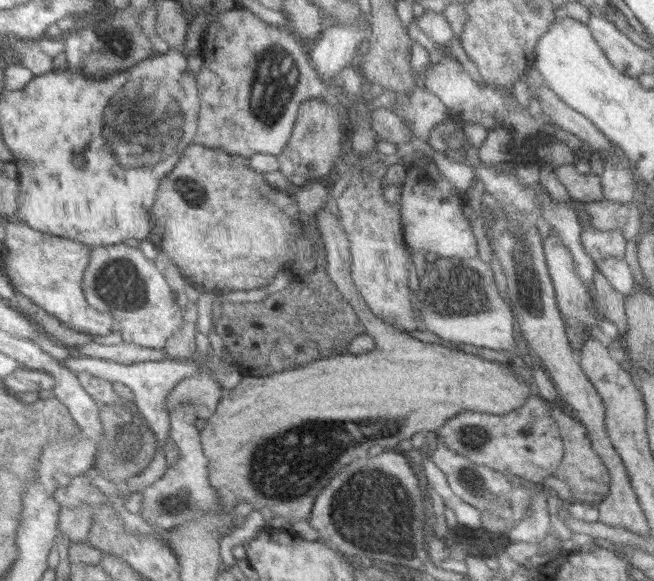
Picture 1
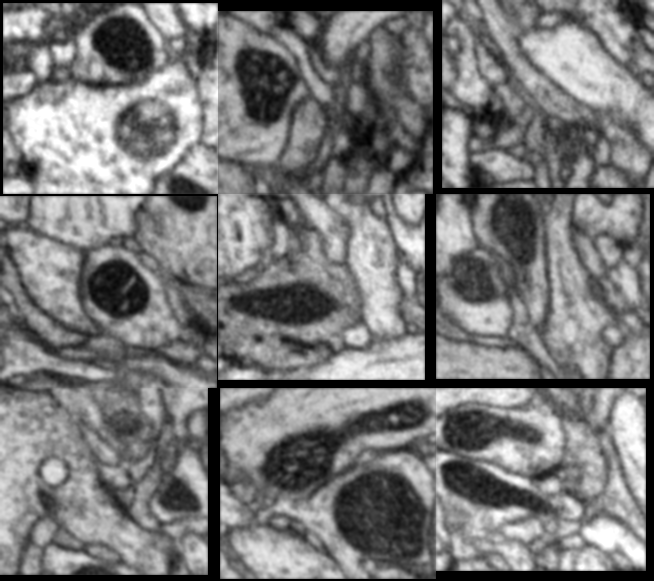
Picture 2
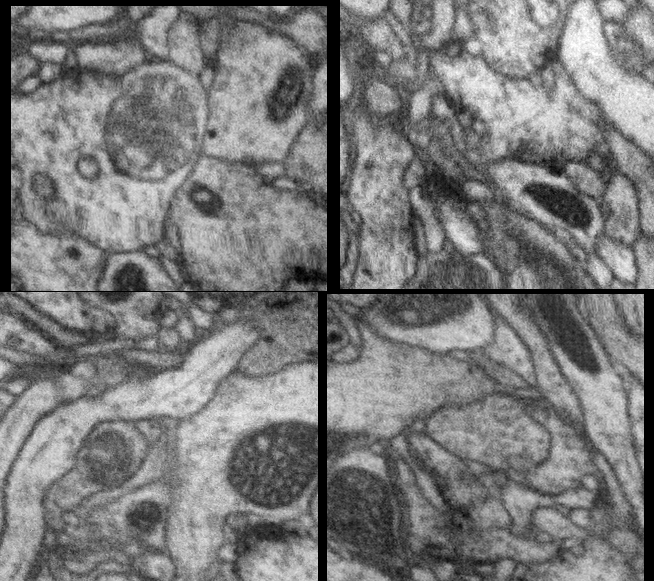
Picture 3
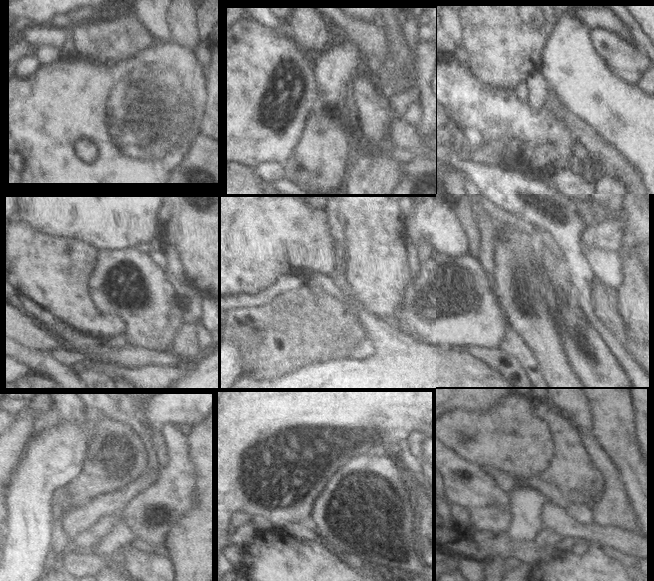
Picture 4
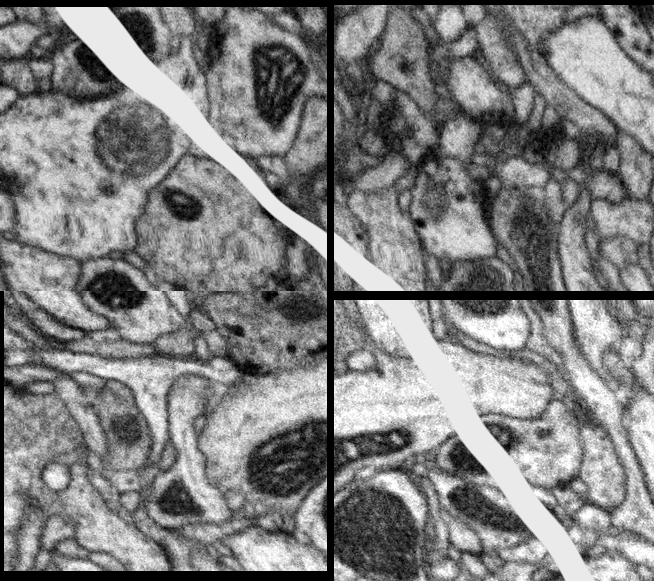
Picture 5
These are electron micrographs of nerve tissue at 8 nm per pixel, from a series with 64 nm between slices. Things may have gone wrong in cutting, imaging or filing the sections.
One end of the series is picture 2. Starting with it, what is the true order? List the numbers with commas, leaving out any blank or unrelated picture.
2, 5, 1, 4, 3

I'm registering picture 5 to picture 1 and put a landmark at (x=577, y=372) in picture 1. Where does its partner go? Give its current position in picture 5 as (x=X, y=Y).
(x=592, y=374)

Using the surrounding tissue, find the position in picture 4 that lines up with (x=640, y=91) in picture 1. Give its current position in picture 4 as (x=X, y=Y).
(x=640, y=97)

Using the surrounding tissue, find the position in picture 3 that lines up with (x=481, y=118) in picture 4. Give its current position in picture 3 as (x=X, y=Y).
(x=494, y=110)

